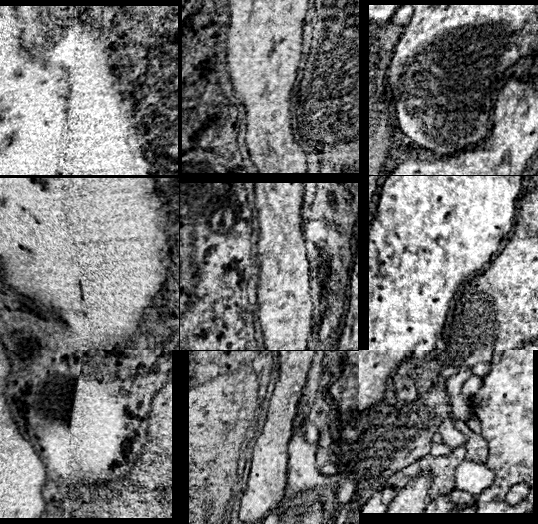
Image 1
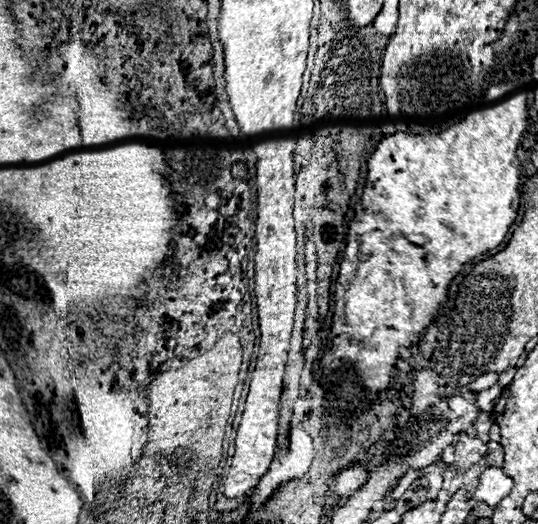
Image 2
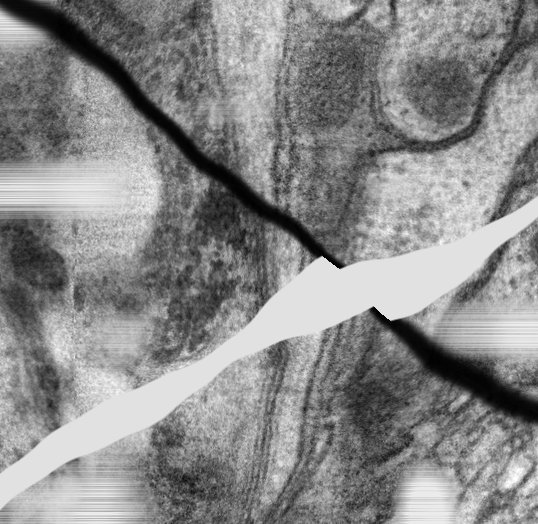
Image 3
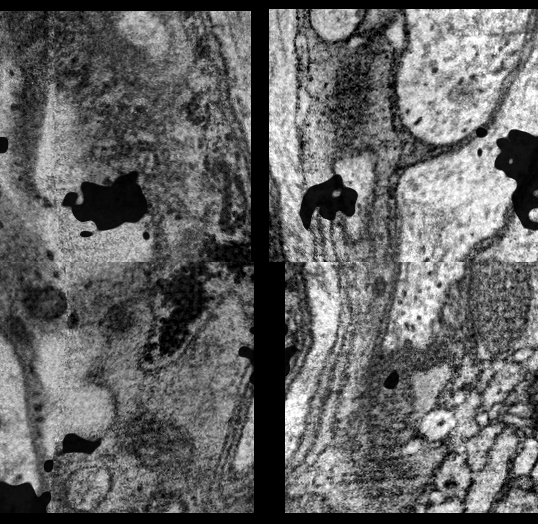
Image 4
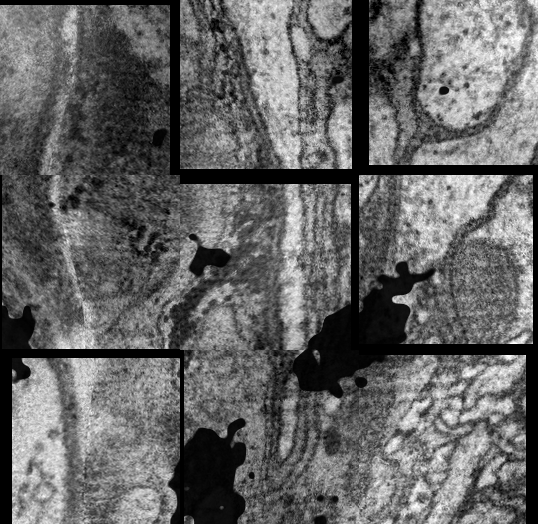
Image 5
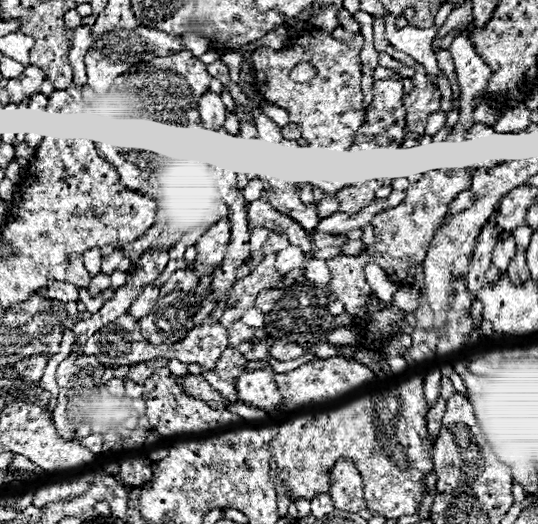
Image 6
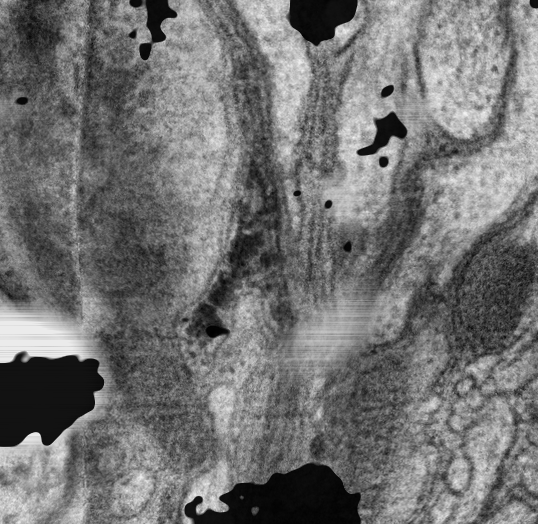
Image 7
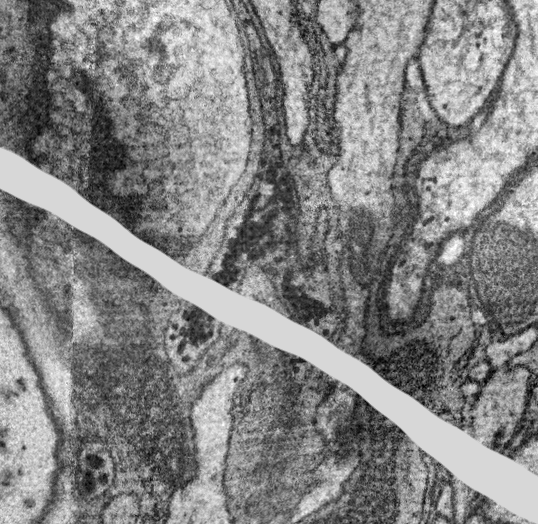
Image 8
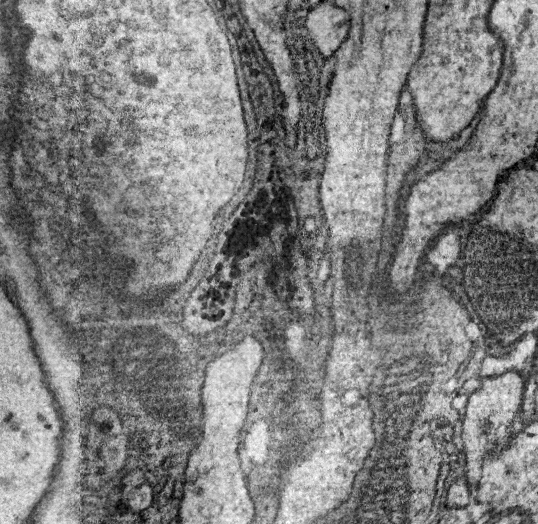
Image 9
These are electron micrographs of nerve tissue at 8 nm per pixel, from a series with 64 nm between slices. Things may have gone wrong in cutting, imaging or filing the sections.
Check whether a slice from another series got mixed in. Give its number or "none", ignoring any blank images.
6

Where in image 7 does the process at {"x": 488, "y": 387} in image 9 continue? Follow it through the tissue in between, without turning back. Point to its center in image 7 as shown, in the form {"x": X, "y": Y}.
{"x": 487, "y": 446}

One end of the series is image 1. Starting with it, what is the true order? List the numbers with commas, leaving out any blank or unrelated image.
1, 2, 3, 4, 5, 7, 8, 9

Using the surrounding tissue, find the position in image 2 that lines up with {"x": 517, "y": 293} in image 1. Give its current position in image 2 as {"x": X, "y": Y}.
{"x": 523, "y": 283}

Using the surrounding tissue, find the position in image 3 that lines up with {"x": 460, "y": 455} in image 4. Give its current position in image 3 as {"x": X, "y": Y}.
{"x": 452, "y": 466}

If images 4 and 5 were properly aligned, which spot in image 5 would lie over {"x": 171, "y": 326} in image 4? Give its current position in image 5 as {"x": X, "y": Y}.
{"x": 173, "y": 343}

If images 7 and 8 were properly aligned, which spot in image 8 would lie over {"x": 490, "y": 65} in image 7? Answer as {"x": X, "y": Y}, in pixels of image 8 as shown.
{"x": 494, "y": 46}

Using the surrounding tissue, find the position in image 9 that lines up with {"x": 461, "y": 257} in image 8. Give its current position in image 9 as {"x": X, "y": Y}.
{"x": 453, "y": 270}

